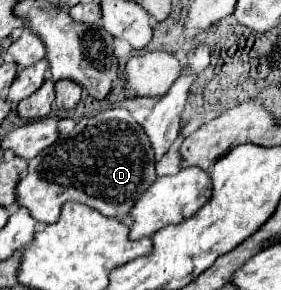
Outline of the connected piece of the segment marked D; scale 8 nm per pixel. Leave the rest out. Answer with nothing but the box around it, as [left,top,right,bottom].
[16,108,156,224]

